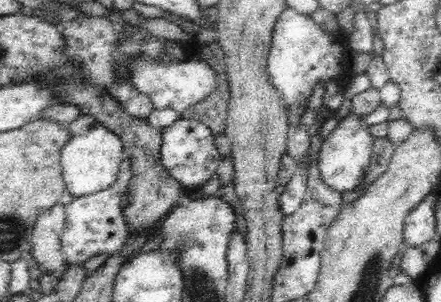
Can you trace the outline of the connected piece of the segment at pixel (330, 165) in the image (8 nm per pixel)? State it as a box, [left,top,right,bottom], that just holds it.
[318,112,376,194]

